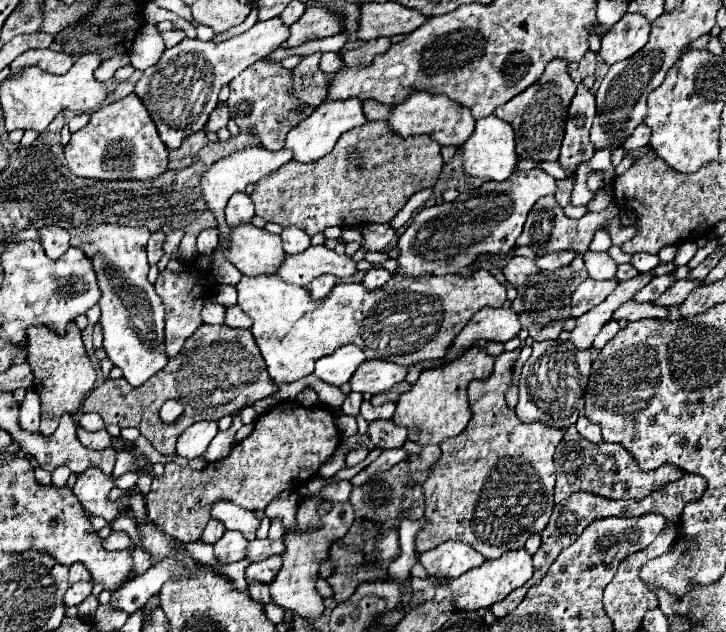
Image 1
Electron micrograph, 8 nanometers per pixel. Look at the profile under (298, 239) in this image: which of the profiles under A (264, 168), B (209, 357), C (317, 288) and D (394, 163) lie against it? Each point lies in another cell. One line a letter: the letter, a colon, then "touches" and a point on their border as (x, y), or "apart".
A: apart
B: apart
C: apart
D: touches (299, 228)

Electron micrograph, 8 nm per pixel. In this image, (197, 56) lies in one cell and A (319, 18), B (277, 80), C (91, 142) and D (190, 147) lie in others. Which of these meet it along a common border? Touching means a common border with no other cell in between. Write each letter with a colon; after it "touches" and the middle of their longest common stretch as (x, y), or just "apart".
A: touches (287, 37)
B: touches (246, 68)
C: touches (151, 119)
D: touches (184, 138)

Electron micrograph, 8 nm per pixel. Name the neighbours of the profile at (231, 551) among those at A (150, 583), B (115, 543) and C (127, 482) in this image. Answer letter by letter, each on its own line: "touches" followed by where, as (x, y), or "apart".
A: apart
B: apart
C: apart

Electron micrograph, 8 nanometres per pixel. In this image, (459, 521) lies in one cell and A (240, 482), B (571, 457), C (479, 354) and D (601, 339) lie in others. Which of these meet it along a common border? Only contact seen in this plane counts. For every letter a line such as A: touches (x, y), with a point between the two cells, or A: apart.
A: apart
B: touches (554, 467)
C: touches (468, 402)
D: apart

